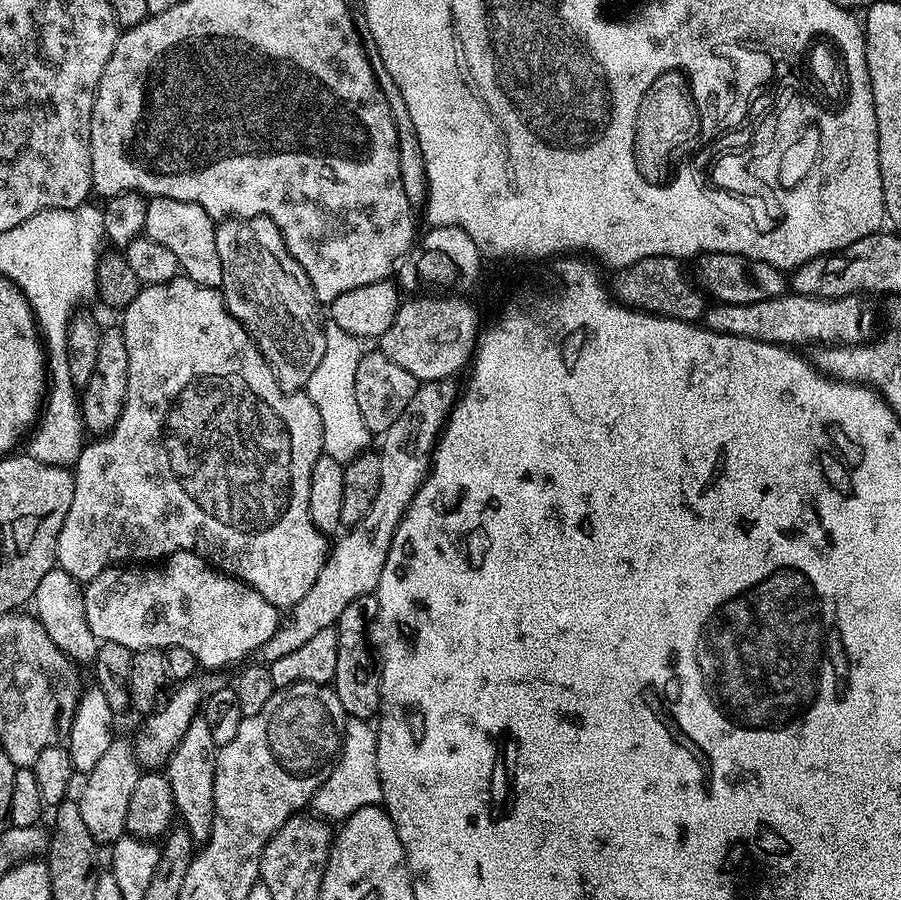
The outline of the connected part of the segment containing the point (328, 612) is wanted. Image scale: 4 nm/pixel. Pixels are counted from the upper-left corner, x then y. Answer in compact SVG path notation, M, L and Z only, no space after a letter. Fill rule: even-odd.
M451 379L421 383L416 389L414 398L410 398L406 405L406 410L398 414L394 426L390 426L390 430L386 430L379 437L378 494L374 494L370 510L366 510L364 517L357 524L351 525L331 545L328 560L322 566L322 570L318 570L314 586L310 586L310 590L302 594L302 598L294 607L287 609L272 637L260 647L258 656L261 661L271 662L282 658L282 654L290 654L300 649L309 638L314 638L314 634L327 628L335 628L338 618L342 618L342 610L346 610L346 606L350 606L354 598L371 596L375 593L382 578L382 566L386 564L386 554L394 530L404 517L414 494L428 476L428 469L432 463L432 449L435 448L444 422L448 419L453 404L456 403L458 388L452 383Z

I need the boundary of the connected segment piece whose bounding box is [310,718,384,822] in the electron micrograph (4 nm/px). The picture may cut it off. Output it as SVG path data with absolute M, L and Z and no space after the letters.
M345 719L344 745L330 770L330 778L313 794L310 808L325 821L343 822L354 810L383 801L382 786L378 778L378 738L375 727L367 720Z

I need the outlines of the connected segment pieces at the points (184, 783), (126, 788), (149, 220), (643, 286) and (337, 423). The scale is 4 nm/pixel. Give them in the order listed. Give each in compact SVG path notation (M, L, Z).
M197 714L190 726L186 726L186 734L182 734L166 765L170 790L174 790L176 811L182 827L188 831L193 845L196 846L207 842L214 826L214 770L217 751L214 737L210 734L210 726L206 726L203 715Z
M113 738L110 746L106 746L106 754L98 758L94 770L90 770L83 777L84 789L78 795L78 803L82 819L90 830L97 845L108 846L125 835L126 809L130 803L130 793L134 790L134 782L138 782L142 765L136 760L133 745L120 738Z
M153 196L146 206L143 235L149 236L154 242L162 242L162 246L166 246L166 250L178 258L180 272L188 279L207 288L220 288L222 258L218 258L216 226L217 221L194 202L178 202L178 198Z
M674 256L642 258L630 266L619 269L610 280L610 291L625 308L651 312L654 316L669 316L672 320L700 322L710 307L710 300L695 279Z
M329 323L325 327L324 337L326 338L326 350L322 350L322 362L318 362L318 367L314 369L314 374L310 374L306 391L308 397L314 402L314 406L318 406L318 418L322 418L323 455L338 458L340 464L346 465L369 447L370 433L366 422L362 422L362 414L356 411L358 398L354 398L354 374L358 370L362 348L356 345L359 343L354 342L352 335L334 323Z

